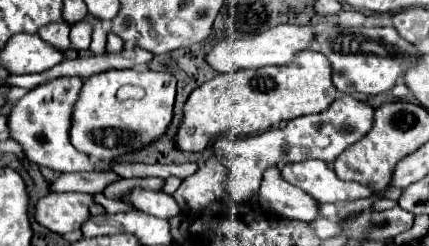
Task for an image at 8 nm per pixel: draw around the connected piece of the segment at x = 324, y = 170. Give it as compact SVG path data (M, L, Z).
M308 159L302 163L288 163L282 167L282 177L318 199L320 203L344 203L360 197L372 197L380 195L386 199L396 201L402 193L402 189L396 187L386 187L382 191L374 191L372 187L366 187L356 181L342 181L336 177L334 169L328 167L320 159Z

